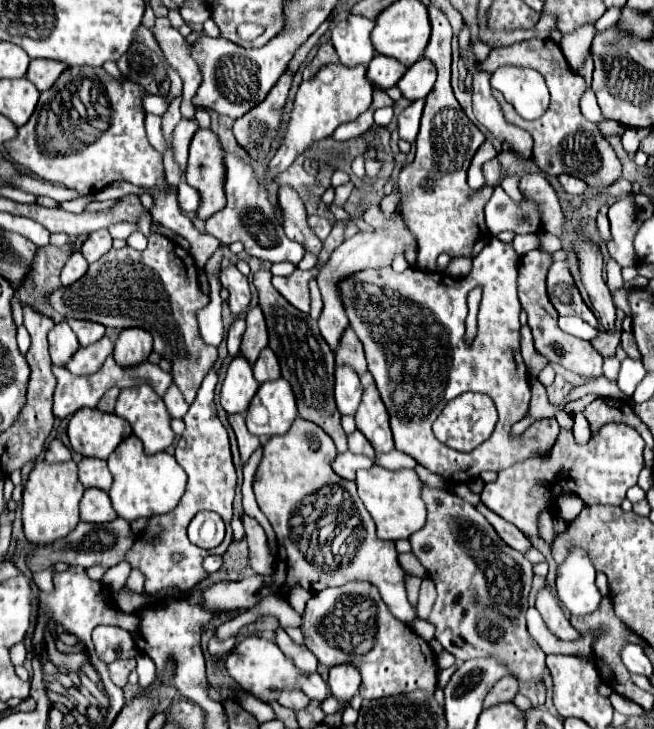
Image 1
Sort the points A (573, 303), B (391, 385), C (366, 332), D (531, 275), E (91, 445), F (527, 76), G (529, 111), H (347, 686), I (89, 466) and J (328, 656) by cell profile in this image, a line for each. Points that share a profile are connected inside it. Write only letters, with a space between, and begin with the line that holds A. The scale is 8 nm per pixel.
A
B C
D
E
F G
H
I
J

